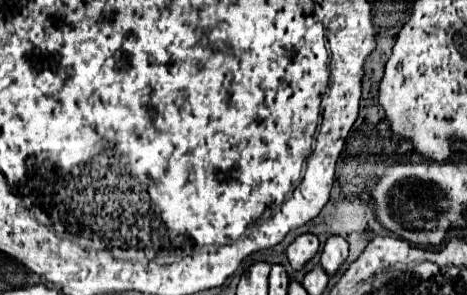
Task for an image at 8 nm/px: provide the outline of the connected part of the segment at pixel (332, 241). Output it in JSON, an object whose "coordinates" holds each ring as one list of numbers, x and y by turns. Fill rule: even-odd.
{"coordinates":[[330,235,324,243,322,255,320,255,320,265,326,269,328,275,334,275,342,261,348,255,348,241,340,235]]}

